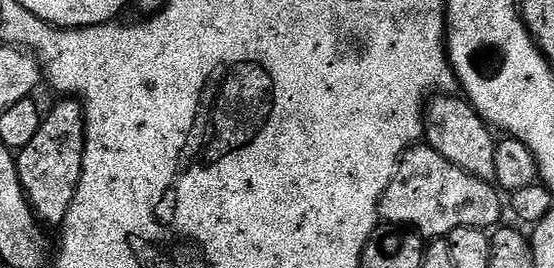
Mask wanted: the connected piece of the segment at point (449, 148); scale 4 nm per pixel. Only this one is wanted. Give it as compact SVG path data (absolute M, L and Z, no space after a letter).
M434 94L424 109L424 140L436 154L448 158L468 174L480 180L493 181L496 174L495 133L482 119L470 101L458 94Z

